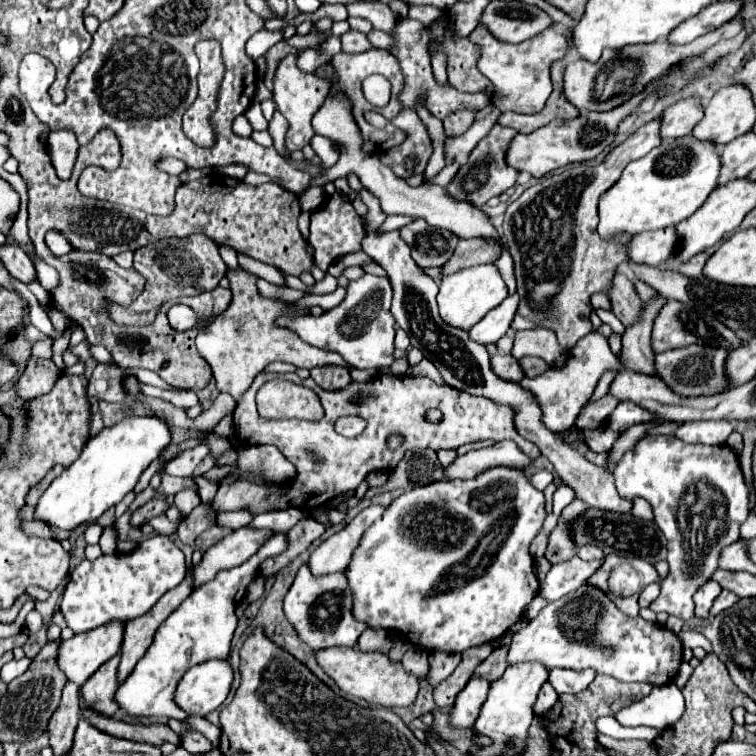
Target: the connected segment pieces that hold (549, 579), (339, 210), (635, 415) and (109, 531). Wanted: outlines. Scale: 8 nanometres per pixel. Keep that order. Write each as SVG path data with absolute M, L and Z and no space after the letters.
M578 556L552 566L552 570L549 570L544 582L542 582L540 596L544 596L546 600L561 598L570 590L580 588L588 580L588 576L592 576L596 572L598 566L600 566L600 560L598 562L584 562Z
M332 194L326 204L318 210L318 212L312 212L310 216L310 244L314 246L314 262L316 266L326 272L328 266L332 262L336 262L338 258L342 258L344 254L350 254L350 252L358 252L360 250L360 242L362 238L366 236L364 232L364 226L360 222L360 216L354 212L352 204L348 198L344 198L342 194Z
M620 402L616 406L616 410L612 412L612 416L608 418L608 428L624 432L626 428L634 426L634 424L648 424L648 422L656 422L658 416L654 412L648 412L640 406L636 406L634 402Z
M104 528L102 538L100 538L100 548L102 548L102 554L116 554L118 552L118 548L116 548L116 530L114 528Z

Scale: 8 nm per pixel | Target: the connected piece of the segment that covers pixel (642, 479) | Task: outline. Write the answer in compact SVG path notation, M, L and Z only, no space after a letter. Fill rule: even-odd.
M646 436L642 438L628 454L624 454L614 468L614 484L622 498L644 498L650 502L654 520L668 538L668 564L670 572L660 582L660 596L654 600L650 610L668 612L682 618L684 622L694 616L694 592L706 584L718 568L720 552L740 540L740 526L736 522L736 512L744 512L748 518L748 488L744 484L738 458L728 446L704 446L704 444L686 444L676 436ZM702 484L708 484L712 492L706 492Z

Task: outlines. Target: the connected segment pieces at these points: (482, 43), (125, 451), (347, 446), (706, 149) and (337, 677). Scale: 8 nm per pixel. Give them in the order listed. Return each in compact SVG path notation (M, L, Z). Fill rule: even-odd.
M478 26L470 36L472 42L476 42L482 50L482 56L478 60L478 70L490 78L490 82L496 88L496 106L502 112L518 112L518 114L536 114L544 108L550 92L550 64L556 60L562 60L570 50L572 42L558 32L552 32L552 28L546 28L536 38L524 40L520 44L506 44L496 40L492 34L488 34L486 28Z
M126 416L114 426L100 430L44 492L36 506L36 518L70 532L84 522L96 522L110 506L116 506L134 490L140 474L162 454L170 440L170 426L160 416Z
M258 374L240 398L236 410L234 410L234 430L238 438L244 444L274 444L286 460L290 460L296 466L296 478L288 488L276 490L272 486L256 486L250 482L234 482L234 484L220 484L218 494L212 502L212 508L216 512L224 510L250 510L254 516L262 512L272 512L272 510L282 510L288 506L298 506L304 510L326 506L336 494L348 492L360 486L360 482L366 478L366 474L374 470L366 468L382 468L382 470L392 470L402 456L408 450L414 448L430 448L430 450L440 450L440 448L458 448L462 444L478 442L478 440L514 440L518 448L536 460L540 456L540 450L536 444L524 440L514 424L512 424L514 412L508 406L494 404L492 400L486 398L476 398L466 392L460 392L452 386L440 386L430 378L424 376L390 376L382 374L376 376L374 380L368 382L352 382L348 388L342 390L322 390L316 386L312 378L300 380L298 374ZM272 378L286 378L286 380L298 380L298 384L312 388L322 402L324 416L318 422L306 422L306 420L266 420L258 414L256 410L256 392L262 384L266 384ZM356 394L372 394L372 398L364 404L352 404L350 398ZM438 408L442 412L440 424L428 424L426 422L426 412ZM356 414L368 420L368 428L364 434L356 438L344 438L334 432L334 422L340 416ZM392 434L402 434L404 442L400 448L392 450L388 448L386 440ZM318 456L320 462L314 462L312 458Z
M692 134L680 140L662 140L662 144L650 150L644 158L630 162L622 178L600 198L600 224L598 224L600 236L610 238L618 232L628 232L630 236L634 236L646 230L668 228L690 218L704 204L704 200L708 200L712 190L716 190L720 168L722 160L716 150L716 144L708 144L708 140L696 140L696 136Z
M334 646L334 648L326 648L326 650L318 650L316 660L324 668L324 672L344 692L358 696L370 704L394 708L394 706L410 706L416 700L420 678L414 674L408 674L400 662L392 662L388 658L388 654L384 654L384 652L362 652L358 648Z

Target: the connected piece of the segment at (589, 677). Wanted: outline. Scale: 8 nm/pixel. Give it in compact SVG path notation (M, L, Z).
M554 668L550 670L548 682L558 694L578 694L590 686L590 682L596 678L596 672L588 670L564 670L564 668Z

